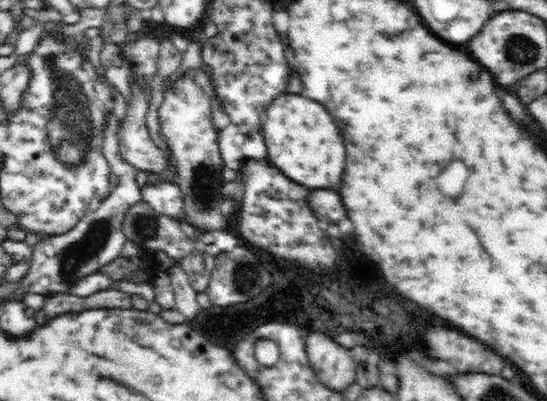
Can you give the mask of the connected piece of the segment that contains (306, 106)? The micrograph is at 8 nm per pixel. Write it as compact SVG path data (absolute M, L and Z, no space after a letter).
M280 94L265 111L262 133L270 151L270 161L288 179L310 189L330 189L340 183L344 173L344 141L330 113L316 101L300 94Z

